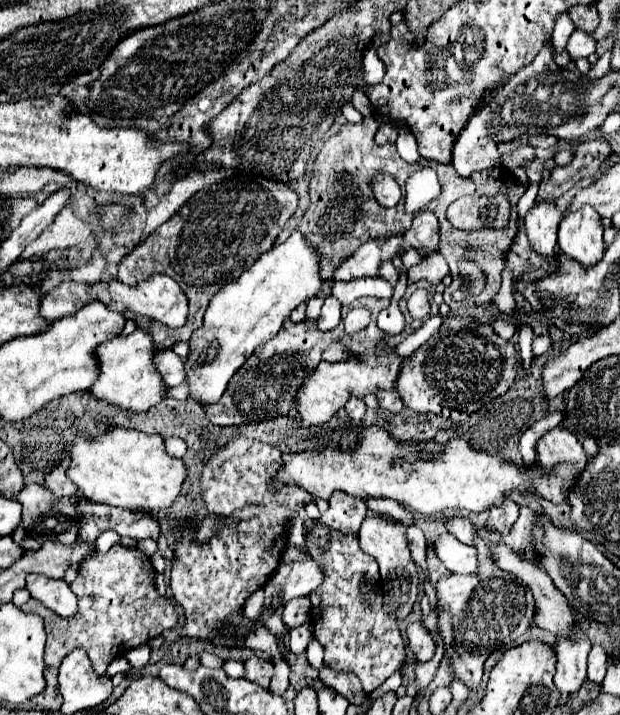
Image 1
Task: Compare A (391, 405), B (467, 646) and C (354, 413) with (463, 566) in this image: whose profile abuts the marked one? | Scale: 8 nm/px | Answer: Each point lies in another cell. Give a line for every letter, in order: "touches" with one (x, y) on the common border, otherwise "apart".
A: apart
B: touches (471, 573)
C: apart

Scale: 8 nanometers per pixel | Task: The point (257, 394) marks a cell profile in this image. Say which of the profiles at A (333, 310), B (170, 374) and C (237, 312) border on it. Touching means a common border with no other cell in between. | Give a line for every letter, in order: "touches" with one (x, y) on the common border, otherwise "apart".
A: touches (317, 327)
B: apart
C: touches (243, 363)

